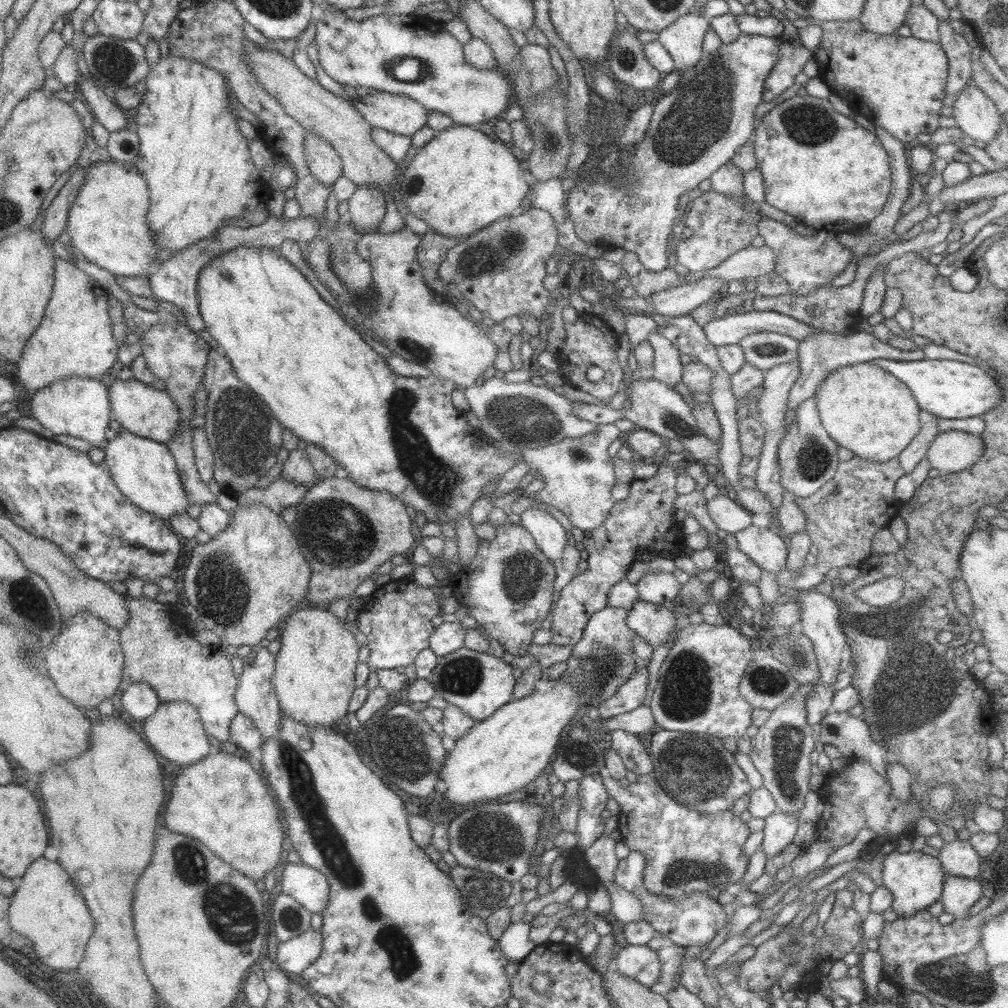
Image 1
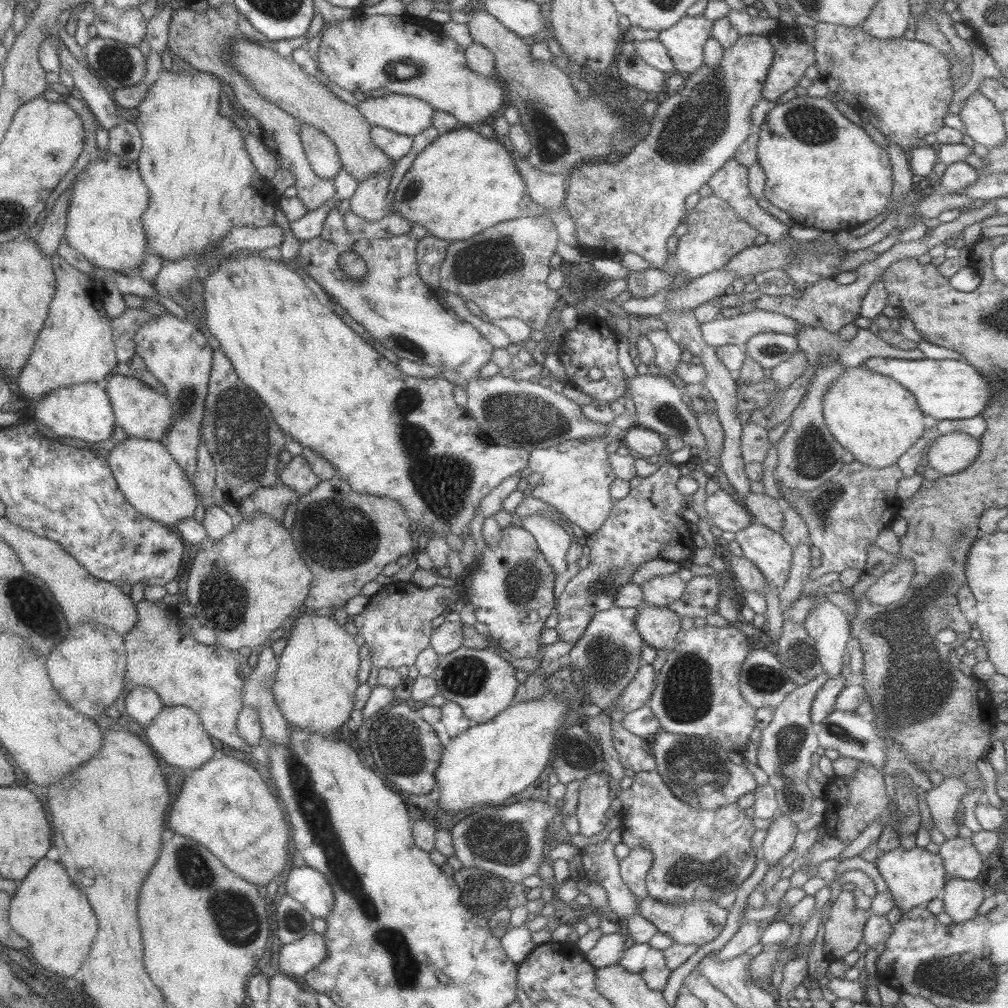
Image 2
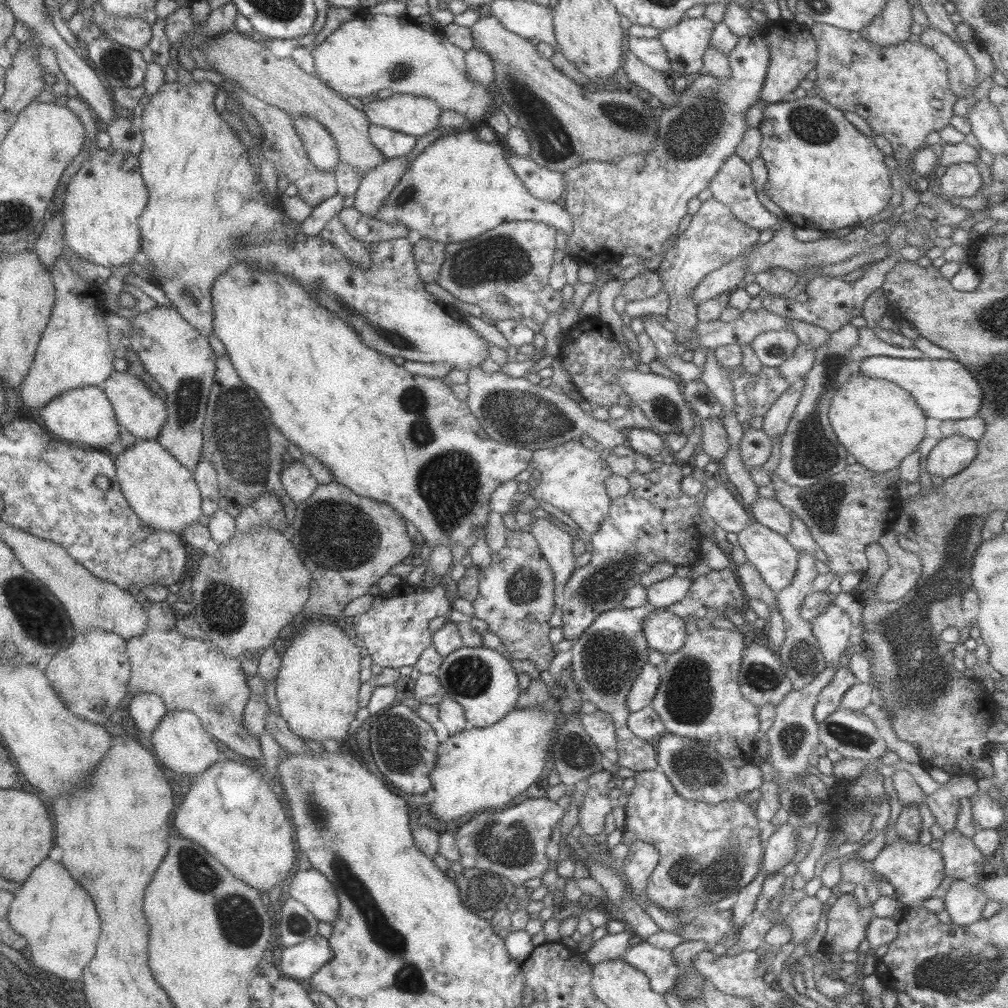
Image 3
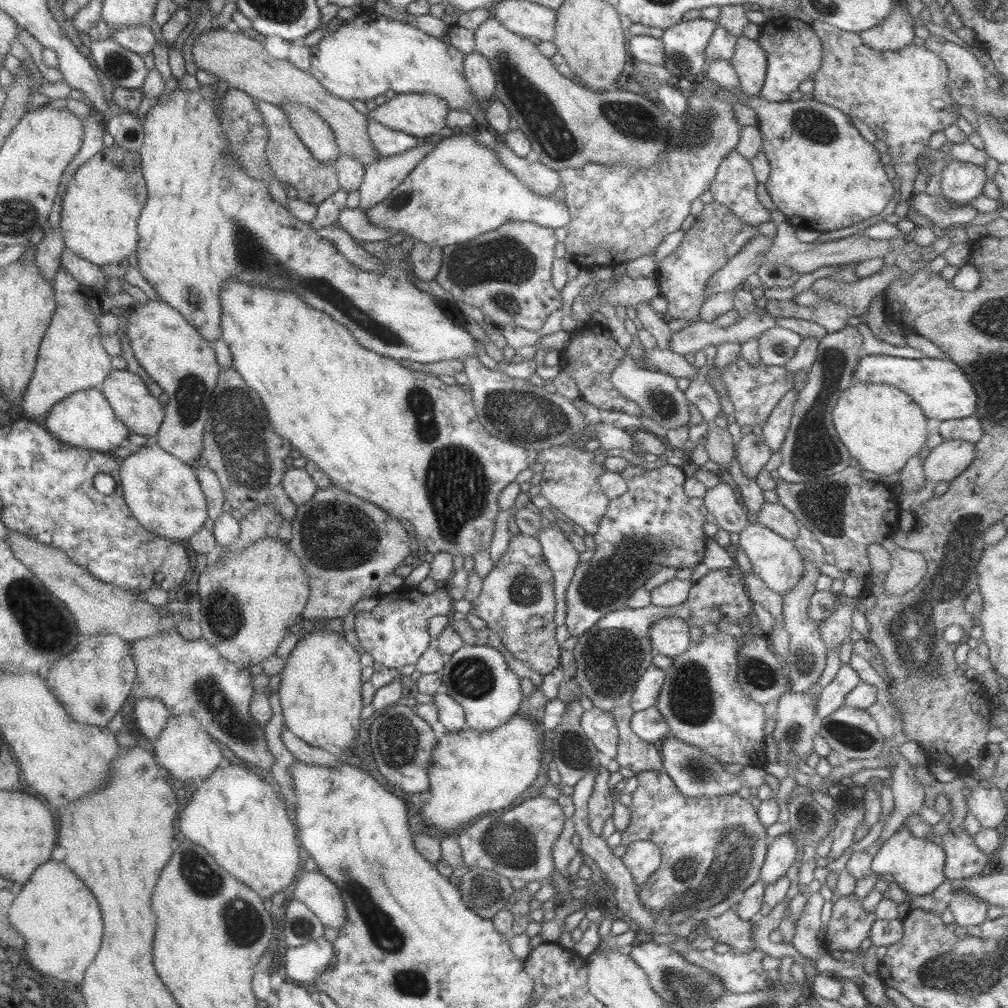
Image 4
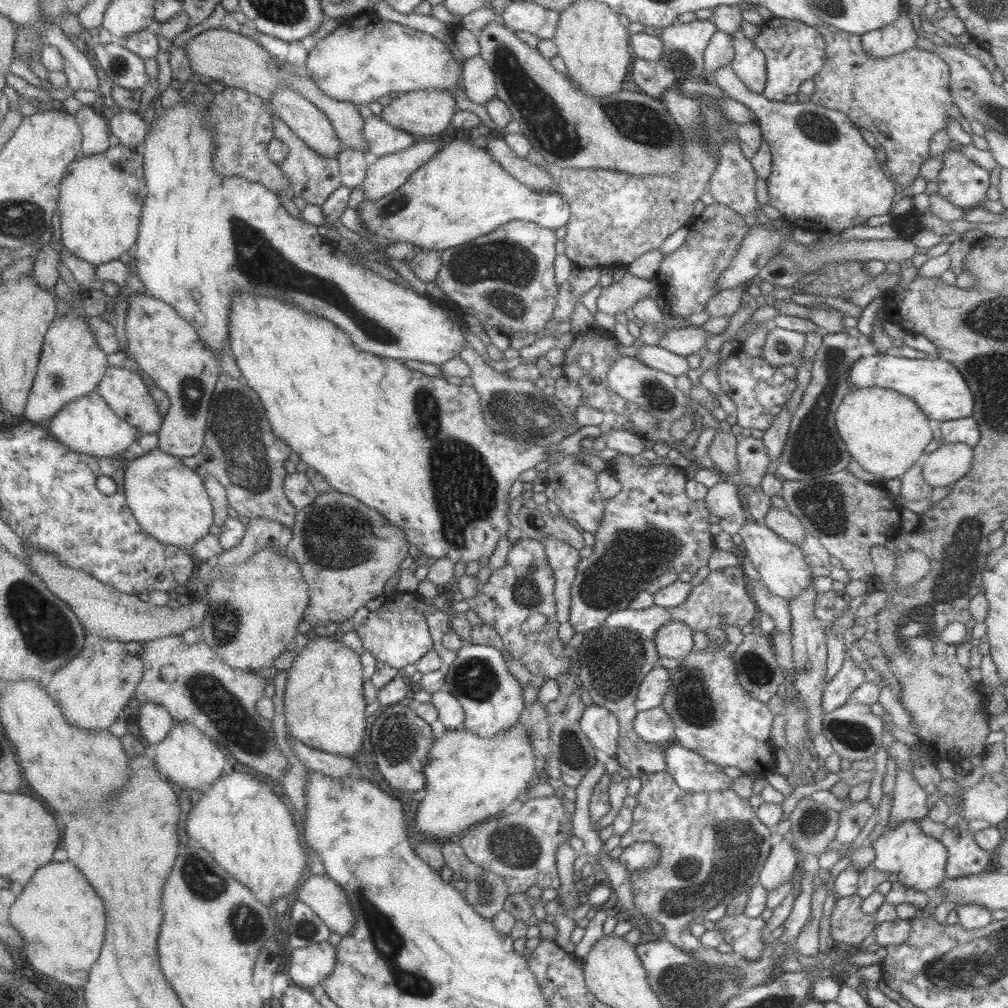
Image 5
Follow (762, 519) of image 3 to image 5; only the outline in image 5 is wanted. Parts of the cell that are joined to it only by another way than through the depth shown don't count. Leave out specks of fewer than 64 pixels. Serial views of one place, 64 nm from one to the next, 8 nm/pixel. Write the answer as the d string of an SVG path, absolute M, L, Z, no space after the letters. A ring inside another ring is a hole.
M770 507L770 511L764 517L764 521L760 521L758 524L766 525L778 536L797 547L804 540L807 533L804 525L800 524L786 508Z

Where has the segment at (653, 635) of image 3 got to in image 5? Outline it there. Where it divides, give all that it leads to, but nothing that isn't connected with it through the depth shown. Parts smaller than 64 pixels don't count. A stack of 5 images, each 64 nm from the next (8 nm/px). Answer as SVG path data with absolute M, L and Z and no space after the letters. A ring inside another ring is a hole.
M669 622L655 634L655 647L659 656L683 660L693 650L693 630L683 622Z

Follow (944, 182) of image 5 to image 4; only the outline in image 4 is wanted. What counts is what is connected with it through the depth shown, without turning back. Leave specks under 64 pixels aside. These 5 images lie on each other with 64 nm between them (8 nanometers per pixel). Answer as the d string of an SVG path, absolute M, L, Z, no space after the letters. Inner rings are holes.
M949 160L941 170L940 196L953 206L968 205L982 195L986 179L984 167L963 160Z

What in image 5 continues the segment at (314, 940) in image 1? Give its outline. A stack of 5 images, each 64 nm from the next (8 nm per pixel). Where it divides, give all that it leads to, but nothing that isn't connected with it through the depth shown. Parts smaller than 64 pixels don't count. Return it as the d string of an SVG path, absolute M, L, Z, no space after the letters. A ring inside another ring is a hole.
M328 941L288 951L286 973L293 985L302 989L318 987L336 964L336 948Z

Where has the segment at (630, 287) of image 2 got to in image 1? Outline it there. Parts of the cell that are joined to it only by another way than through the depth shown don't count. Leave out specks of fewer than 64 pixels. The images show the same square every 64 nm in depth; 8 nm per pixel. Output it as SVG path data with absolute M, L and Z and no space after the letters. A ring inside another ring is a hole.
M749 246L743 250L740 250L739 252L736 252L735 254L730 255L724 262L712 270L688 272L688 276L683 278L680 278L678 273L674 271L674 268L670 266L664 270L661 270L660 272L642 270L636 273L634 276L629 276L627 279L629 280L628 285L634 289L634 292L637 294L637 296L647 298L656 292L681 285L682 283L694 282L704 277L718 277L719 279L724 279L726 282L742 279L754 280L757 276L774 271L776 263L777 255L774 254L770 248L766 248L766 246L762 246L761 248L754 248Z

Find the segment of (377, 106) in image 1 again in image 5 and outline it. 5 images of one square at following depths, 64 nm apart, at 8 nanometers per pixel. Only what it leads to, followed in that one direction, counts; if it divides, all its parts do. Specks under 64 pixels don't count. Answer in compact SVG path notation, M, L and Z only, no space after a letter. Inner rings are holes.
M416 90L399 94L388 106L384 107L380 117L389 125L408 131L410 134L416 134L416 136L438 135L452 124L453 114L458 110L456 103L452 94L444 90Z

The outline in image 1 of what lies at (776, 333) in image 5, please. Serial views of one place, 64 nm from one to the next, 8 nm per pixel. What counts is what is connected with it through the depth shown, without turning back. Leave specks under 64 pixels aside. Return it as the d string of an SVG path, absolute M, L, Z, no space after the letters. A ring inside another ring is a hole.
M758 332L743 338L739 342L739 345L742 347L743 353L745 354L745 362L765 372L777 364L796 359L799 342L795 338L784 336L783 334Z

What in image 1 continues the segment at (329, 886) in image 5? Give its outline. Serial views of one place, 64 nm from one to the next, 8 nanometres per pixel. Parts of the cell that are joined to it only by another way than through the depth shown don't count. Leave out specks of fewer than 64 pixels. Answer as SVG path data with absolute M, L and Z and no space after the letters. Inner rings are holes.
M287 863L282 874L281 892L291 896L311 914L320 915L328 904L330 889L319 870L304 864Z

